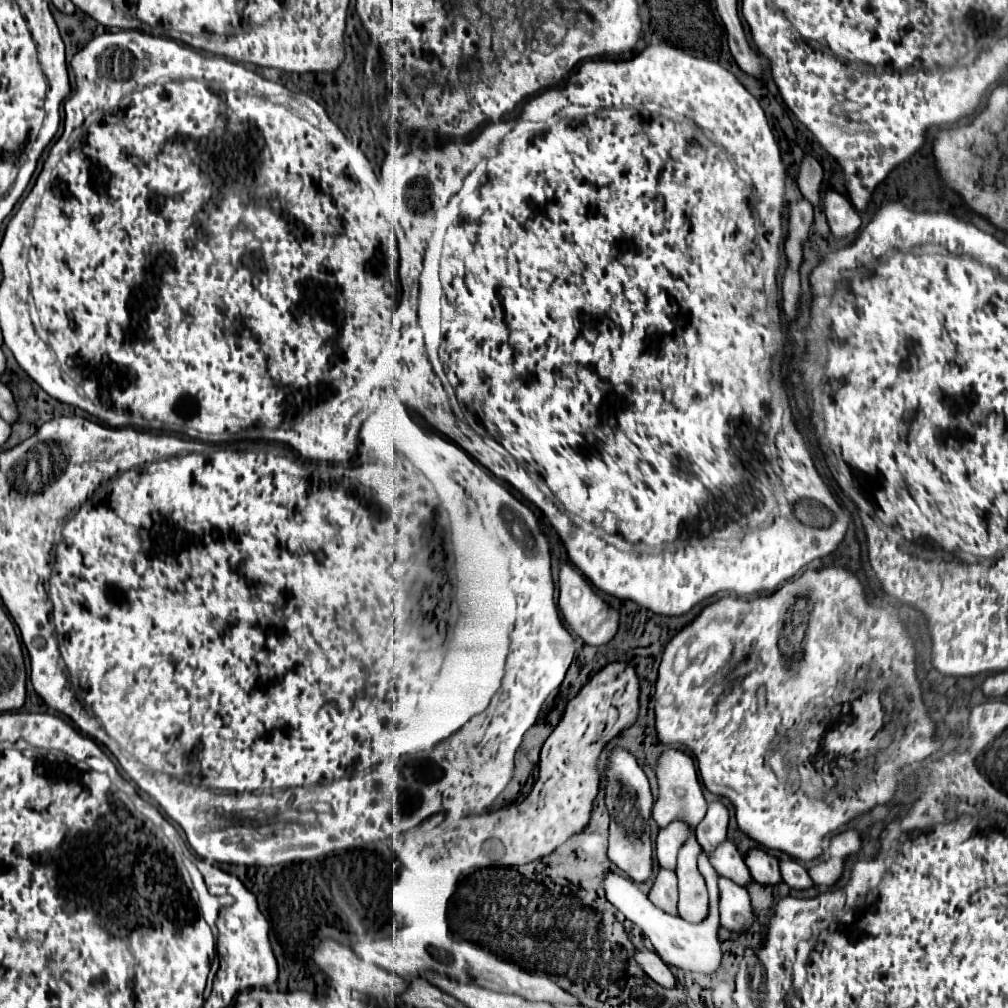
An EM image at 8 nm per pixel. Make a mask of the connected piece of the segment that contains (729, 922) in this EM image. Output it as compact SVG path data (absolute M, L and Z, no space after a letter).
M720 875L718 889L720 889L720 925L730 931L748 929L754 921L754 913L750 907L746 887Z

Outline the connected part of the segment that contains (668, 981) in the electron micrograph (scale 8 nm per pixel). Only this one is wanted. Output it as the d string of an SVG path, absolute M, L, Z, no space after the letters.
M634 949L634 961L642 967L642 971L654 979L658 985L662 987L674 987L674 975L670 973L668 965L654 953L648 949Z

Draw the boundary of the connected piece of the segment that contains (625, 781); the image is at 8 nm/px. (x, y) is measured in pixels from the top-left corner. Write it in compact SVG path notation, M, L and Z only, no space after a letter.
M612 749L608 755L608 767L604 771L606 779L606 807L610 813L610 837L608 837L608 857L610 861L620 867L628 877L642 883L650 877L652 871L652 847L650 847L650 811L654 797L650 793L648 779L640 765L636 763L636 757L628 753L626 749Z

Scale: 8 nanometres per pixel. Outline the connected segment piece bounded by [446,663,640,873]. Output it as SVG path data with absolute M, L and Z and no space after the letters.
M610 663L598 671L566 705L562 721L546 739L540 753L540 777L528 799L518 807L504 807L462 819L464 825L452 837L452 847L446 851L454 855L454 865L458 865L460 873L464 873L464 867L470 869L474 865L524 865L552 853L570 835L580 833L590 819L592 803L598 793L596 761L604 745L636 721L638 695L640 689L634 667Z

